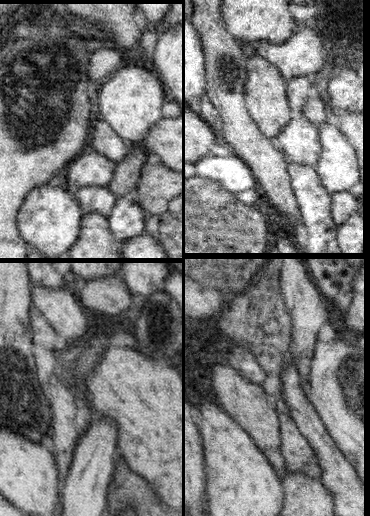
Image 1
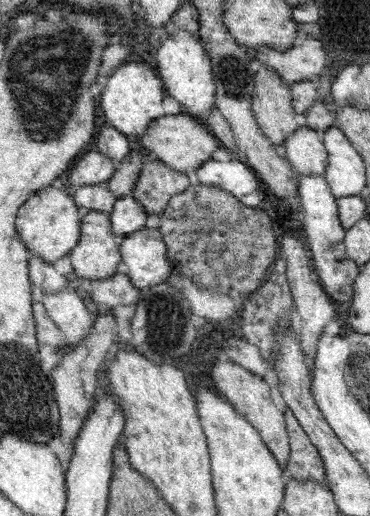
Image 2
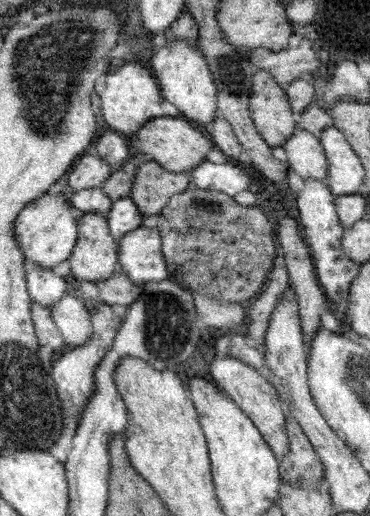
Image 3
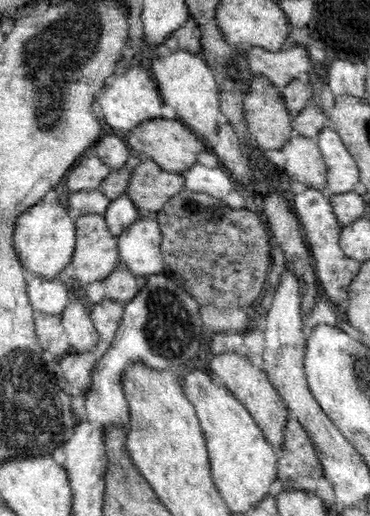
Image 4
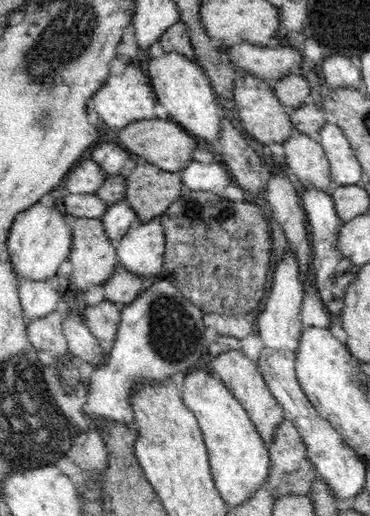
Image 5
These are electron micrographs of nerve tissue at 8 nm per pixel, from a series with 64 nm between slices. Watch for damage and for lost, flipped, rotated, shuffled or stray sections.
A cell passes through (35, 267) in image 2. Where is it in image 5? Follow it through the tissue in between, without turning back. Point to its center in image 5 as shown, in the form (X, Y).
(39, 299)

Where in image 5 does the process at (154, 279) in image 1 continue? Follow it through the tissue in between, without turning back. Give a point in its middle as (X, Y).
(143, 251)

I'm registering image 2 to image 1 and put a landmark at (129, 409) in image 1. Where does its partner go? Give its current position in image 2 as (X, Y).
(132, 404)

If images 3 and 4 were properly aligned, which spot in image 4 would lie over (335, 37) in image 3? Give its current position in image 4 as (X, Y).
(335, 40)

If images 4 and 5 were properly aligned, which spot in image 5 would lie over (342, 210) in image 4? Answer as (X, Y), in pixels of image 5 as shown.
(345, 207)

